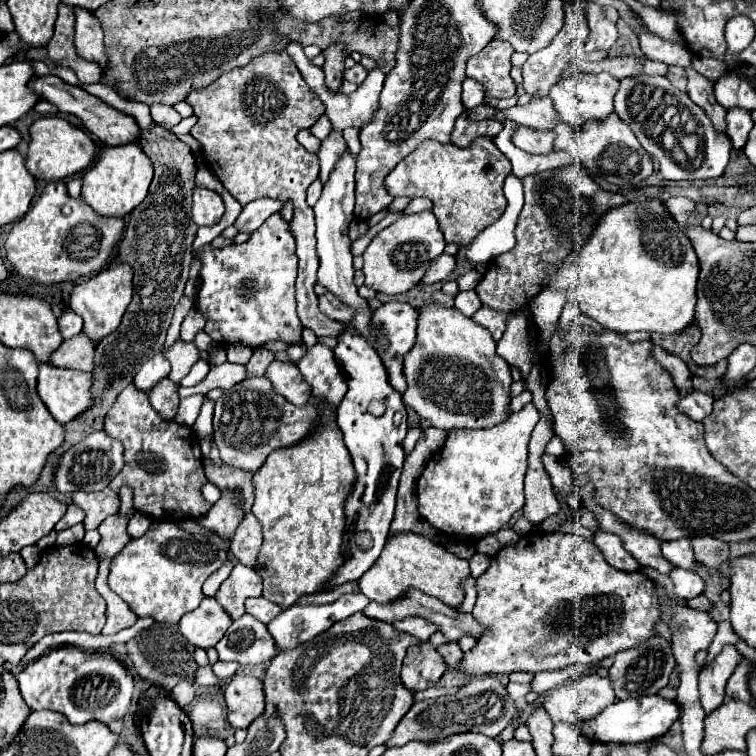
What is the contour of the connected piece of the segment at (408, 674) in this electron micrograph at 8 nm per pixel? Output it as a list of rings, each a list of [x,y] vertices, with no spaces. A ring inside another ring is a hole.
[[[422,641],[406,651],[402,683],[410,685],[410,689],[414,691],[420,691],[426,687],[434,687],[434,683],[442,677],[444,671],[446,663],[440,653],[430,645],[430,641]]]

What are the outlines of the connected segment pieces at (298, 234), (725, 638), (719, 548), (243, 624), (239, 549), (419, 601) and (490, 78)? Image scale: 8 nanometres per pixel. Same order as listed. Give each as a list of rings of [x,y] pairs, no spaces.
[[[286,51],[254,57],[246,67],[232,69],[208,87],[192,91],[186,101],[194,107],[194,115],[198,117],[198,123],[190,133],[204,147],[202,155],[206,165],[240,205],[263,197],[281,202],[294,201],[292,233],[296,237],[296,255],[300,259],[300,273],[296,279],[300,321],[304,327],[310,327],[318,339],[340,337],[346,325],[322,315],[318,311],[318,295],[314,293],[318,257],[314,213],[306,203],[306,189],[318,177],[320,165],[318,157],[308,153],[296,141],[296,133],[312,127],[324,113],[324,103],[306,85]]]
[[[728,621],[720,623],[720,625],[718,625],[718,633],[714,635],[714,641],[712,641],[712,645],[708,647],[708,657],[718,655],[720,649],[722,649],[722,645],[726,645],[726,643],[732,643],[732,645],[734,645],[736,641],[740,641],[740,637],[732,631],[732,625],[728,623]]]
[[[696,537],[692,539],[694,555],[706,567],[718,569],[728,559],[728,545],[724,541],[716,541],[714,537]]]
[[[244,613],[226,631],[222,641],[216,645],[220,661],[238,661],[240,665],[256,665],[272,659],[276,645],[268,637],[268,627],[256,617]]]
[[[250,513],[238,525],[238,529],[236,529],[234,537],[232,537],[230,551],[232,551],[232,555],[236,557],[238,563],[248,565],[248,567],[256,567],[256,557],[260,555],[262,541],[264,539],[262,539],[262,533],[260,533],[260,523]]]
[[[408,589],[408,593],[400,597],[400,601],[390,601],[388,605],[376,605],[376,601],[372,601],[362,613],[386,623],[402,621],[408,617],[422,617],[434,623],[444,633],[444,637],[454,641],[460,639],[464,633],[470,633],[474,637],[480,637],[482,633],[482,627],[476,625],[472,615],[460,615],[450,605],[436,601],[426,593],[416,593],[416,589]]]
[[[492,39],[480,53],[468,59],[466,75],[484,85],[486,97],[508,99],[516,93],[516,81],[510,77],[512,45],[502,39]]]

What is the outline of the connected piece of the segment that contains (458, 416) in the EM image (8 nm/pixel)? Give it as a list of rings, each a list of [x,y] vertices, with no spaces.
[[[428,305],[418,313],[418,337],[414,349],[404,357],[404,375],[408,389],[404,391],[404,403],[414,409],[430,425],[456,425],[472,429],[490,429],[504,423],[510,417],[510,365],[496,353],[496,341],[486,327],[476,325],[460,311],[442,305]]]

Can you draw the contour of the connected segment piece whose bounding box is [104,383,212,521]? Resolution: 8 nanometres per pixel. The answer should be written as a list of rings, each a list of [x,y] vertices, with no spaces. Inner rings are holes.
[[[130,383],[108,411],[104,431],[124,445],[124,469],[116,475],[110,487],[130,487],[136,511],[148,513],[158,521],[200,519],[208,513],[212,505],[200,493],[206,477],[198,437],[194,437],[190,427],[178,425],[176,421],[164,421],[152,409],[148,391],[140,391],[134,383]]]

